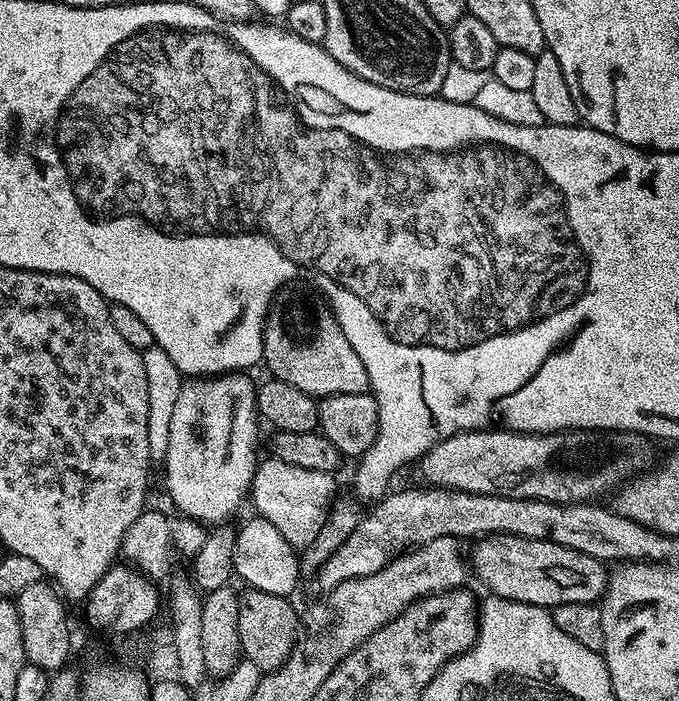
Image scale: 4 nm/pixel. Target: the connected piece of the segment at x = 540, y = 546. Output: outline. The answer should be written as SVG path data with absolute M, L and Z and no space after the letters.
M485 536L477 539L470 556L470 568L493 596L549 610L566 602L596 604L608 588L610 575L605 561L590 558L578 550L521 536Z

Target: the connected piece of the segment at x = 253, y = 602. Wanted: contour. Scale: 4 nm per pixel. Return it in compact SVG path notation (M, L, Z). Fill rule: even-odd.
M254 588L241 591L239 598L238 638L243 659L254 662L254 666L258 666L264 674L278 670L292 652L302 628L301 617L298 612L296 616L292 609L292 600L287 596L263 593Z

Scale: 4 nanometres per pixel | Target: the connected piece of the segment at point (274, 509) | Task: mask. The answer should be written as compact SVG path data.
M269 458L265 464L263 461L256 469L250 489L250 504L252 500L253 506L256 507L255 515L270 522L292 548L303 550L314 542L314 538L328 518L329 509L334 504L332 495L336 492L336 478L331 472L302 470L302 466L290 466L281 460Z

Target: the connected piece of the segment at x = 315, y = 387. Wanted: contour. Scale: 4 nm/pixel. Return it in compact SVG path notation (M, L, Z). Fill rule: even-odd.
M292 290L279 293L264 322L263 363L268 364L272 371L269 373L317 398L369 391L366 366L362 366L362 358L354 354L354 346L346 342L344 328L338 324L328 301L312 290L288 291Z

